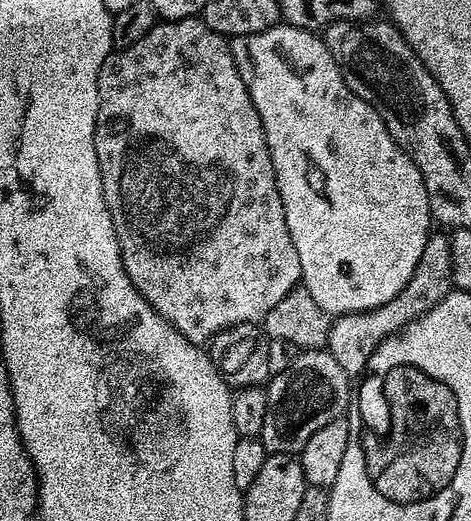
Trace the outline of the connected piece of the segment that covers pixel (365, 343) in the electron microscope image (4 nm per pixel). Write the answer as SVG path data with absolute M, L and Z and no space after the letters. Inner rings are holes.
M431 232L424 243L424 251L420 255L420 263L416 263L416 271L412 279L388 303L384 303L375 309L360 311L359 313L343 313L335 316L330 323L328 339L325 348L344 367L344 371L351 379L358 379L365 374L368 359L395 333L401 333L406 326L418 320L440 299L451 296L454 280L452 279L452 251L450 239L445 232ZM443 233L443 234L442 234Z

